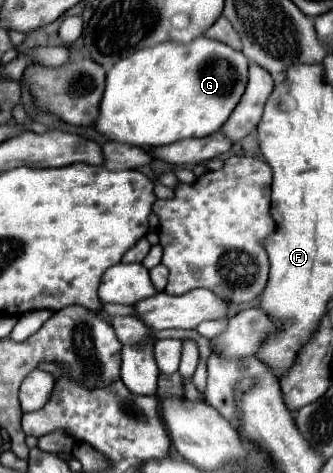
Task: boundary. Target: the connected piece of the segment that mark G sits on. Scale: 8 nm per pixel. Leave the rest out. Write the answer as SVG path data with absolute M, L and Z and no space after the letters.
M200 36L188 44L160 42L114 64L106 76L106 90L94 128L110 142L128 146L168 146L186 138L204 138L218 132L228 120L246 90L246 82L246 56L218 40Z

